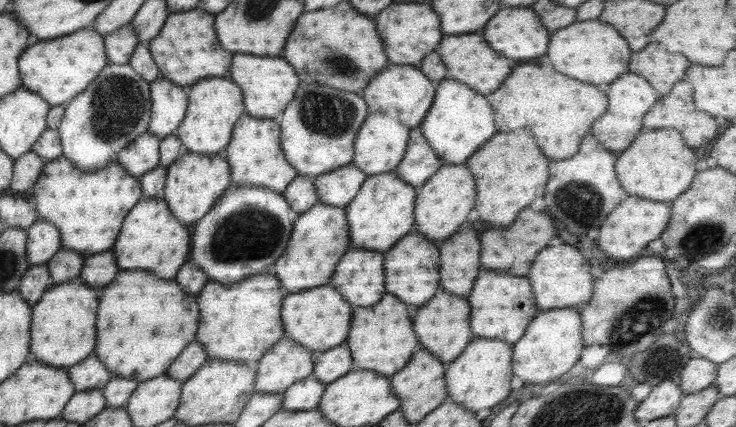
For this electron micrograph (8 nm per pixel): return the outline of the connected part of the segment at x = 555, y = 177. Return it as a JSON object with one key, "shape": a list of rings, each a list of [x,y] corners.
{"shape":[[[590,133],[580,142],[580,150],[574,158],[550,162],[550,180],[546,188],[546,212],[572,234],[584,234],[590,228],[600,226],[612,208],[628,196],[614,172],[619,154],[606,150]]]}

